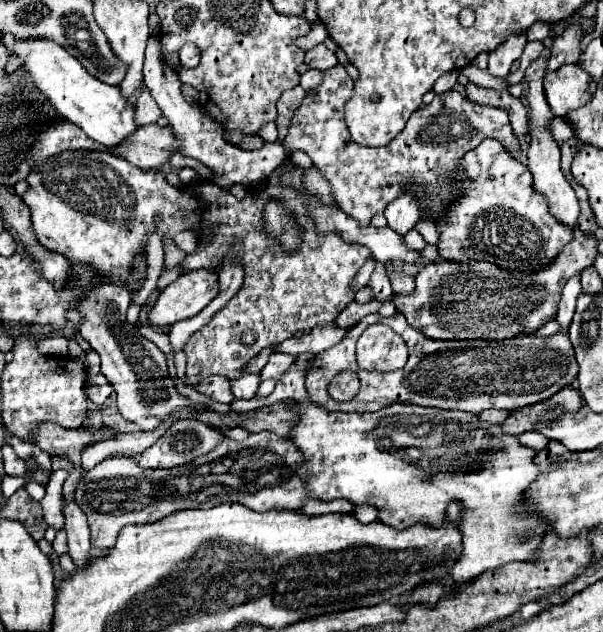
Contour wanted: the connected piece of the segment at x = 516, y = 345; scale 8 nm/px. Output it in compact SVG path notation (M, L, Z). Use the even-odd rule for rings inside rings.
M379 313L365 315L355 327L347 331L341 343L329 347L323 353L313 357L313 363L305 377L305 389L313 403L325 407L327 411L357 411L357 413L375 413L385 409L391 403L411 403L423 407L439 407L439 409L457 409L481 413L485 409L521 409L533 403L541 403L551 399L561 387L571 385L577 377L577 361L573 353L573 345L569 343L569 335L557 333L551 337L533 337L519 335L515 339L505 341L435 341L425 337L421 331L413 329L401 313L393 317L381 317ZM373 323L389 325L395 333L399 333L409 347L409 361L403 369L397 371L363 371L355 361L355 343L359 335ZM353 369L361 379L361 389L355 399L347 403L333 401L327 395L327 385L333 375Z

